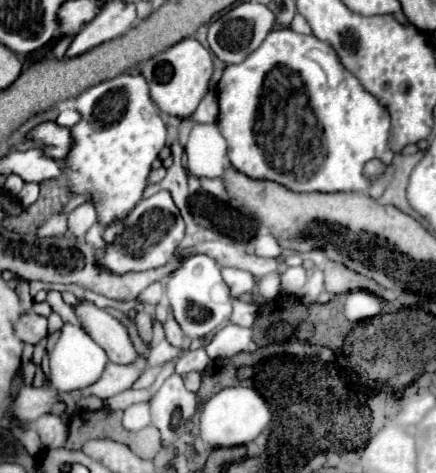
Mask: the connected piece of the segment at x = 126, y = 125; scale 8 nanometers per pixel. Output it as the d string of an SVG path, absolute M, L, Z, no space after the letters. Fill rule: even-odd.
M120 74L84 90L76 102L82 120L72 128L74 146L62 160L68 186L74 194L90 192L96 202L102 226L124 218L142 198L152 162L166 142L166 124L150 98L148 82L142 74Z

